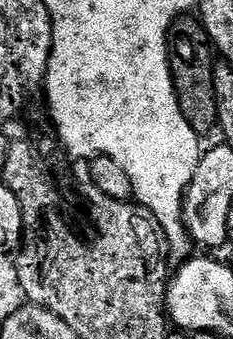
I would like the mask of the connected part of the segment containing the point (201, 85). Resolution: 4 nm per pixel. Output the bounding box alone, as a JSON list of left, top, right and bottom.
[169,16,217,136]

